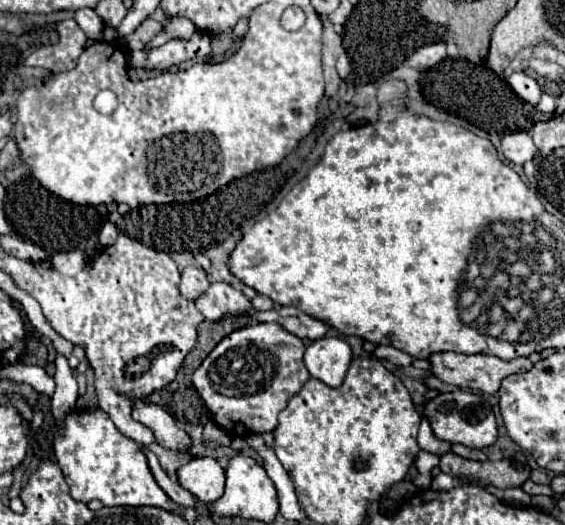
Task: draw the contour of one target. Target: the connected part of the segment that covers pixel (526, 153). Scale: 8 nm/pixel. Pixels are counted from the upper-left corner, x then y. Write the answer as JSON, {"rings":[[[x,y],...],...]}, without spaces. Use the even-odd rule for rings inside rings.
{"rings":[[[514,132],[502,138],[502,152],[514,164],[524,164],[536,154],[536,146],[528,132]]]}

